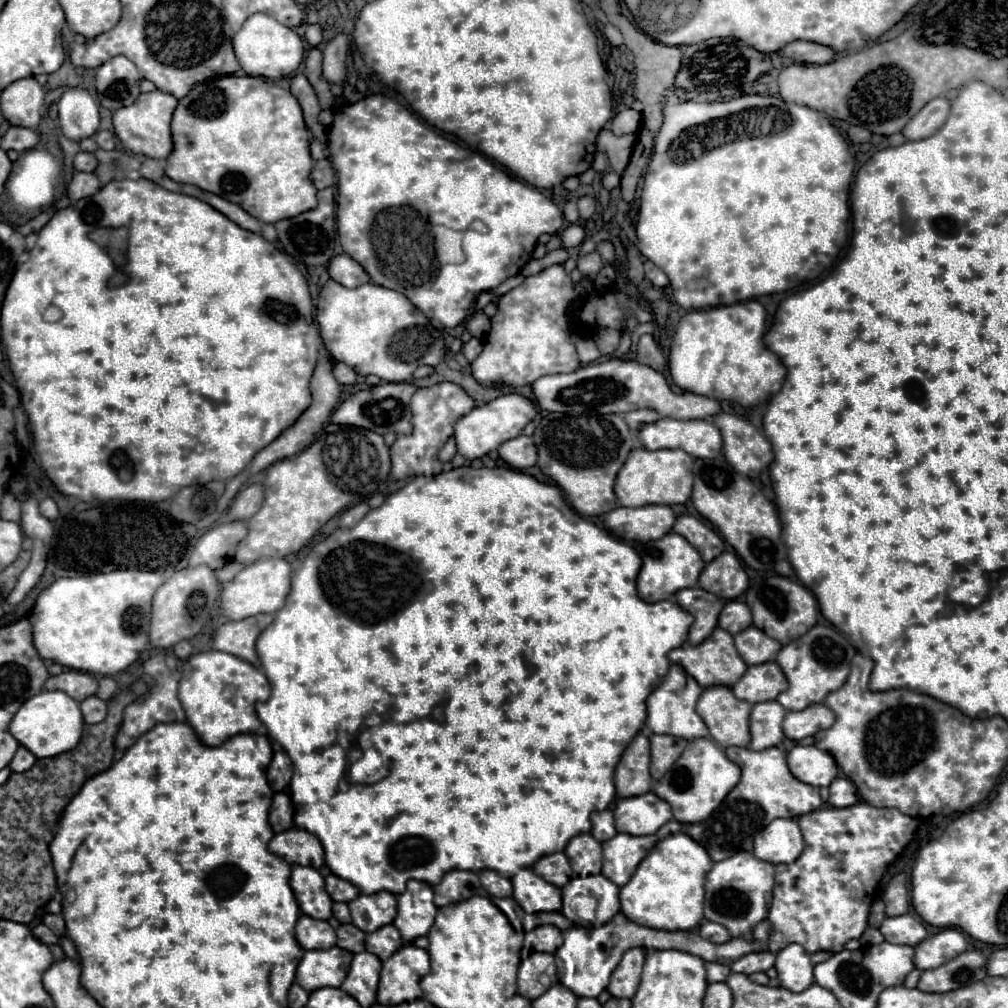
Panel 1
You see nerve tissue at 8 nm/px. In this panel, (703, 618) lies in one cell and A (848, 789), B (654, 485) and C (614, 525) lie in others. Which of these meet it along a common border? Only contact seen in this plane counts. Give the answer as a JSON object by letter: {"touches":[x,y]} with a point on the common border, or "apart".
{"A":"apart","B":"apart","C":"apart"}

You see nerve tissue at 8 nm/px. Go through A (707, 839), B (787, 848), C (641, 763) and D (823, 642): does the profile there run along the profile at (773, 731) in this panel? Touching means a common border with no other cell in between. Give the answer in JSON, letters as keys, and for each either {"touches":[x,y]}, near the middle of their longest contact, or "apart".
{"A":{"touches":[765,748]},"B":"apart","C":"apart","D":{"touches":[781,704]}}

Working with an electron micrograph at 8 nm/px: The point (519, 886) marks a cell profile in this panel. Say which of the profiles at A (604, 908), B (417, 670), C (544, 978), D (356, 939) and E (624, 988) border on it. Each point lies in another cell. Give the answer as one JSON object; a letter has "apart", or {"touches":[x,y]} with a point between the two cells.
{"A":{"touches":[562,899]},"B":{"touches":[520,869]},"C":"apart","D":"apart","E":"apart"}

